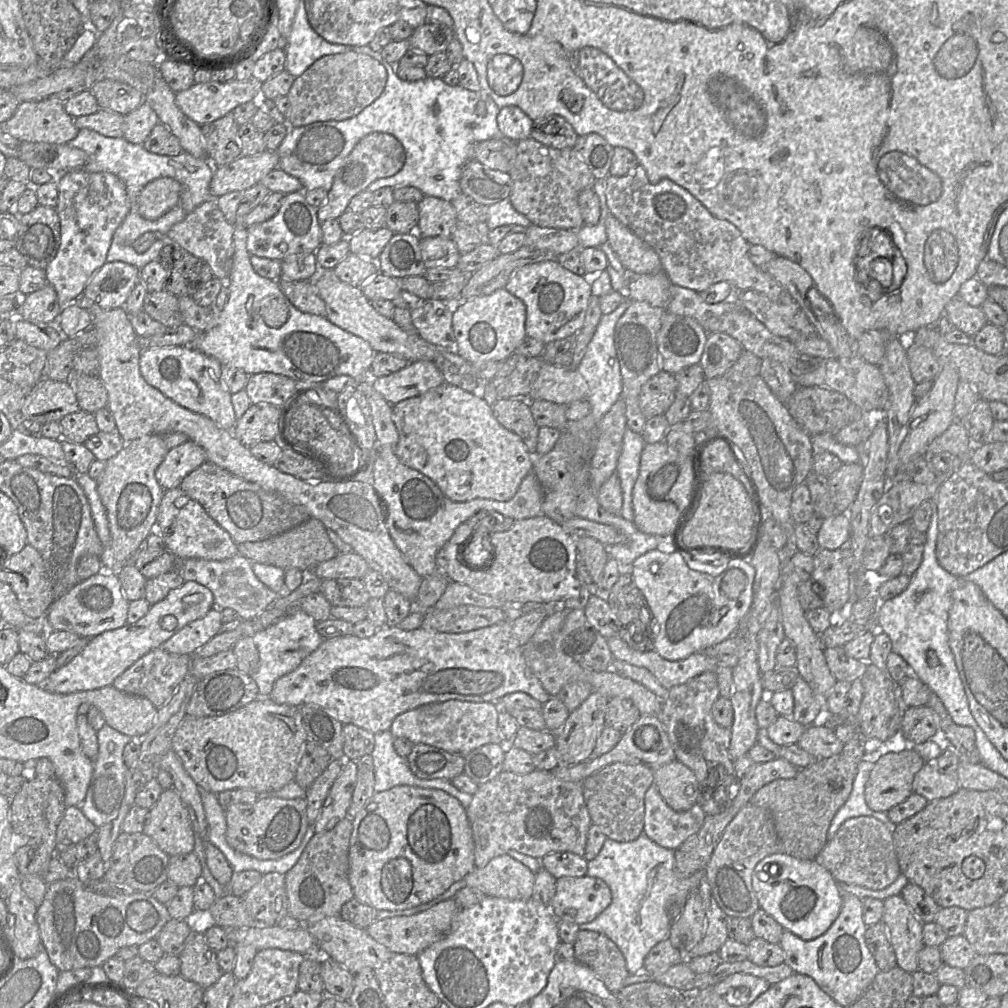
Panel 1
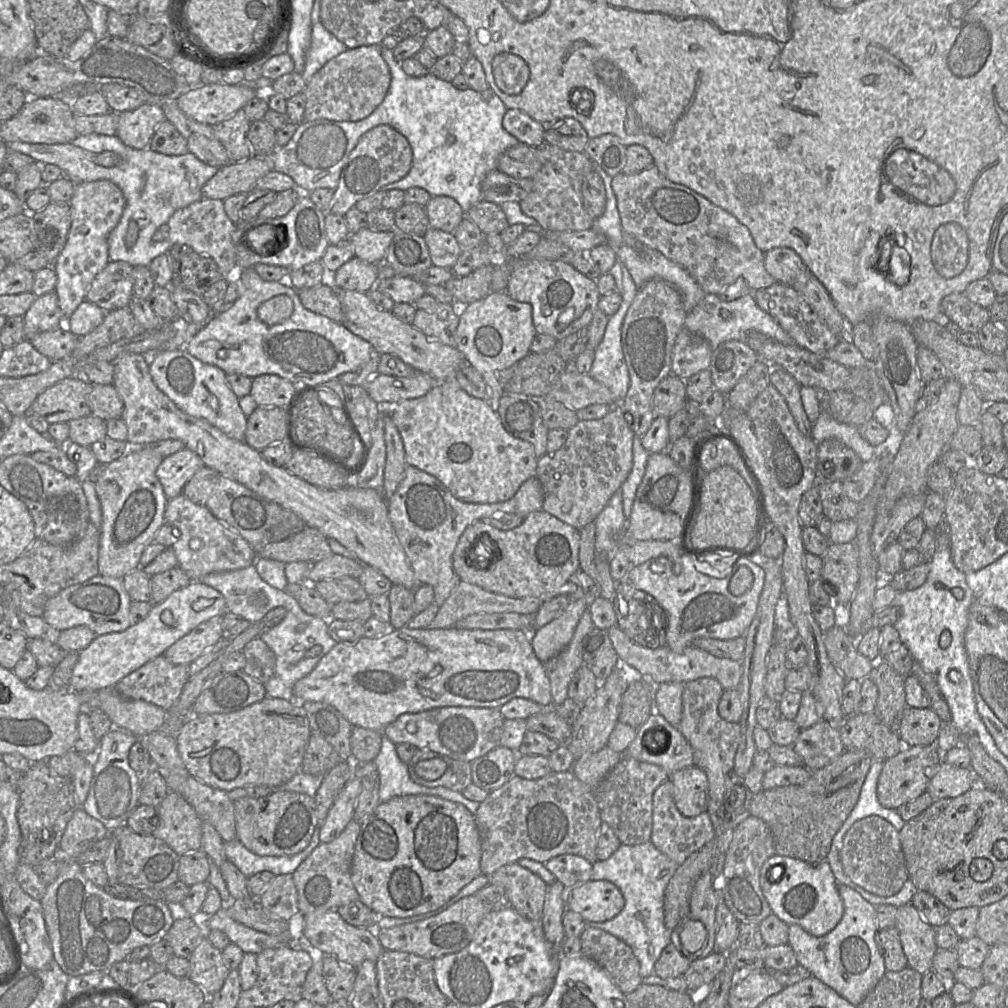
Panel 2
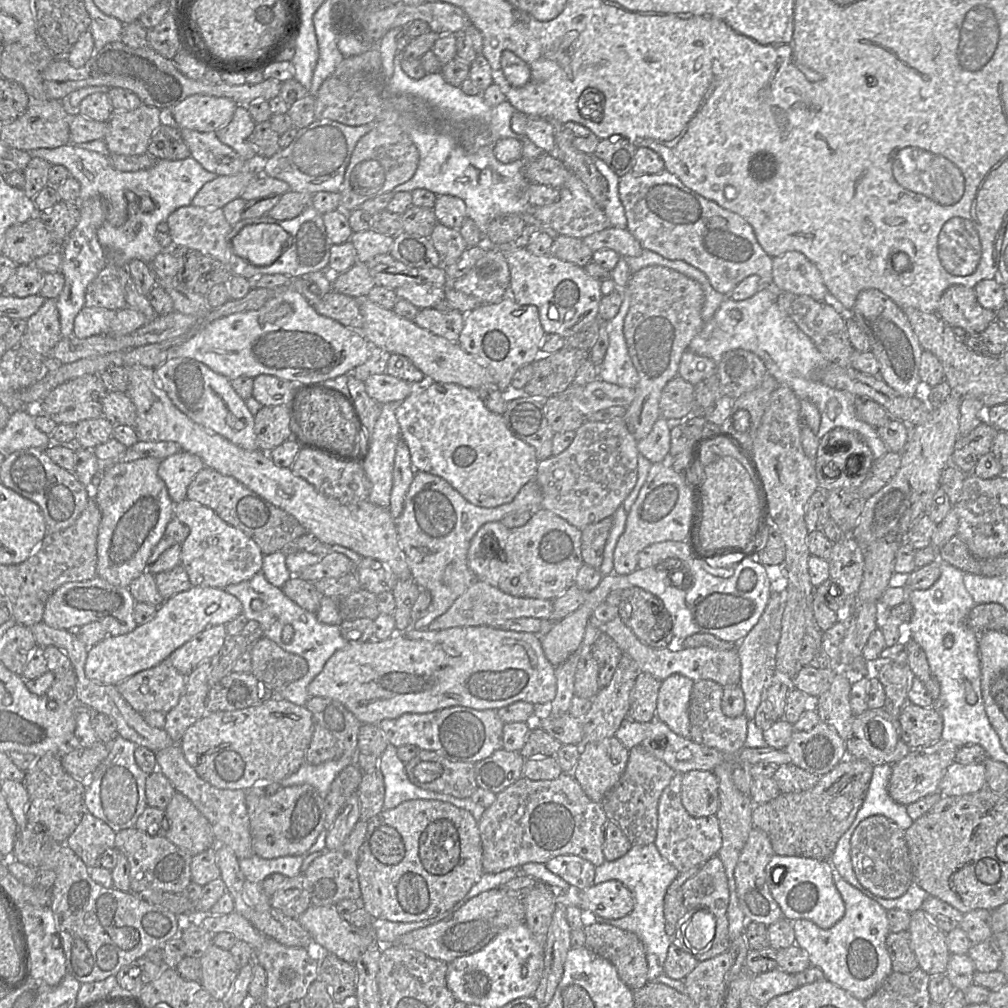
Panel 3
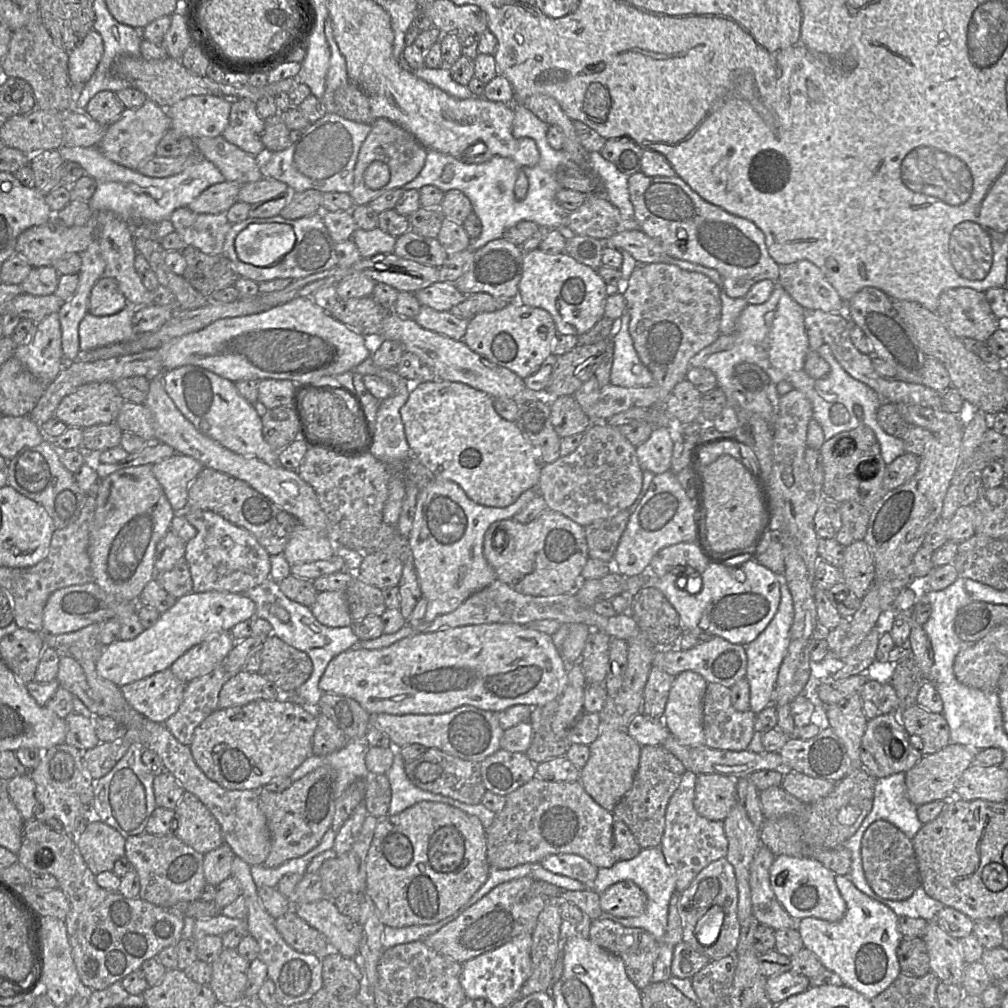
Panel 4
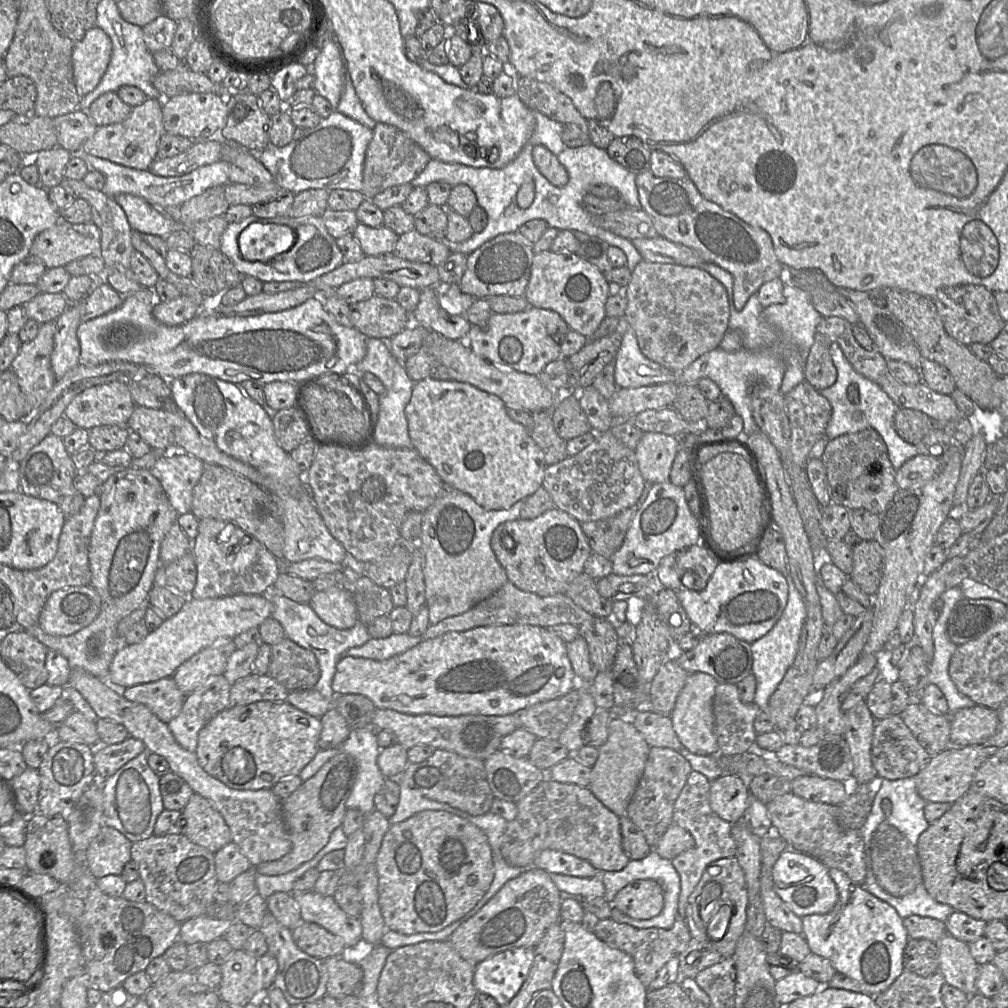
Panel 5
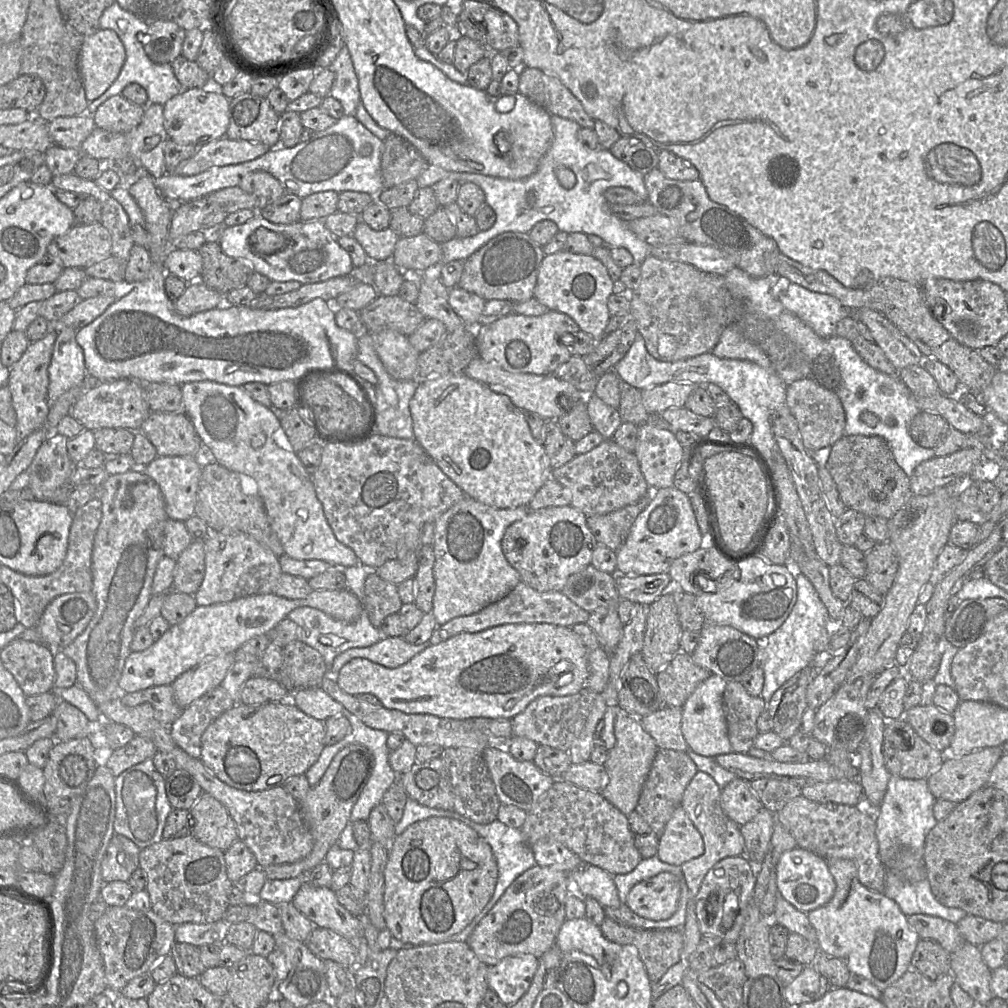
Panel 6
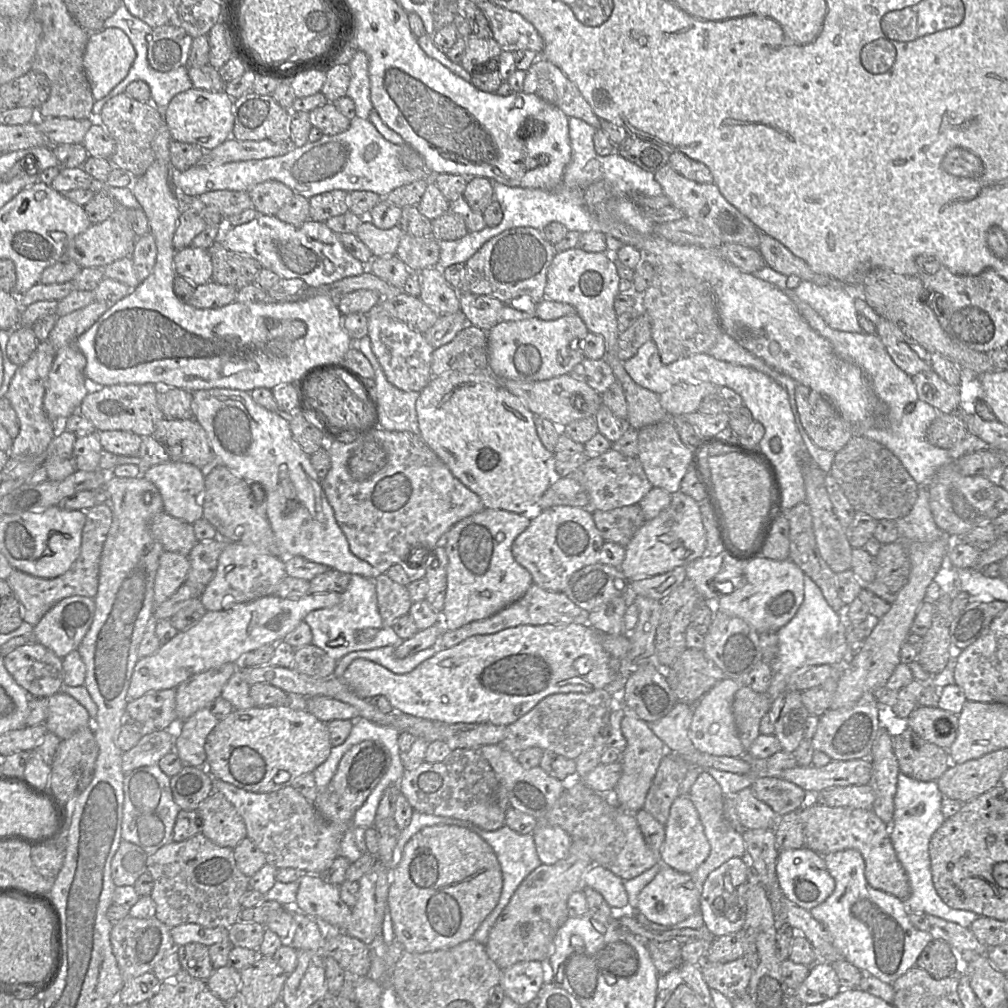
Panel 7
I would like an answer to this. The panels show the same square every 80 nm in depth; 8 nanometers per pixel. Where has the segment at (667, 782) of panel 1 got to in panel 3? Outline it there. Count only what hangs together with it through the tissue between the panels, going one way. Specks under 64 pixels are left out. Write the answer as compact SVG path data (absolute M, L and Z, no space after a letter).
M692 770L683 773L681 802L693 817L715 815L719 809L717 777L710 771Z

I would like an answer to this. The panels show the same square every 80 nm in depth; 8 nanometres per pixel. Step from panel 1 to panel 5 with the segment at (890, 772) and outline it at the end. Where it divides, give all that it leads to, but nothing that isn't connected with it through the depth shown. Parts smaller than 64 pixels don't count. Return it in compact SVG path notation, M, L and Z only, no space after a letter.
M987 745L949 746L940 753L932 755L929 762L914 776L918 794L926 802L954 803L969 791L977 770L997 748L999 747Z

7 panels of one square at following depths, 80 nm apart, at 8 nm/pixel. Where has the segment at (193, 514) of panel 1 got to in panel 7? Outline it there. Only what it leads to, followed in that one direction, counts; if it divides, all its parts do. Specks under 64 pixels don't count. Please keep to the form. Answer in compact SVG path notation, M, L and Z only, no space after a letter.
M228 542L219 557L214 577L205 586L199 599L207 611L222 611L237 603L274 595L275 589L286 575L283 559L255 545Z

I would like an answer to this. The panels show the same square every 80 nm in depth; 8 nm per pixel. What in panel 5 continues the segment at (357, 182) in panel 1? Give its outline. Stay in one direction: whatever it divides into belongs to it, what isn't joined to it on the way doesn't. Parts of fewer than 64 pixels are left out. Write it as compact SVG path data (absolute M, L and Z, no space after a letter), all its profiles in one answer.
M377 122L373 137L367 147L361 193L366 200L372 200L380 192L394 186L412 182L430 160L428 153L399 128Z

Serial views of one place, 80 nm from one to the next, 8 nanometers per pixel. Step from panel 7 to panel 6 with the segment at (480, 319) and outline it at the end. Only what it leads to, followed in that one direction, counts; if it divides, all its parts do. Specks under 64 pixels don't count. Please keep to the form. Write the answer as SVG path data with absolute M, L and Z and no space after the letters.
M459 286L448 289L448 302L467 327L476 328L486 300Z

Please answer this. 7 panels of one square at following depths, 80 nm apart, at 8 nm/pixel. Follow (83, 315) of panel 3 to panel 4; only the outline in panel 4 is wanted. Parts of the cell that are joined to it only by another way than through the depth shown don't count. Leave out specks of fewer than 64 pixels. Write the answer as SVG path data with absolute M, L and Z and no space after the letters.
M128 303L122 310L109 316L87 313L78 328L80 351L133 339L138 335L132 322L137 309L137 306Z

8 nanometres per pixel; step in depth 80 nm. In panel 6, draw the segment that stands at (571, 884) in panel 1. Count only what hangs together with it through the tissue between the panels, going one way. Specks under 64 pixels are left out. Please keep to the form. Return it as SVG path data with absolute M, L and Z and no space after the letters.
M663 872L635 884L626 897L626 905L640 917L666 920L678 909L680 895L680 879Z

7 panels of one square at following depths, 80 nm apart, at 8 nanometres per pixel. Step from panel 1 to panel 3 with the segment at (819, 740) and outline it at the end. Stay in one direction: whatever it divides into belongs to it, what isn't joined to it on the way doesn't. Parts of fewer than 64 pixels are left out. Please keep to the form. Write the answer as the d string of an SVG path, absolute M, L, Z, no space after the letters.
M822 721L809 731L795 731L784 750L790 756L791 764L818 776L830 772L848 757L844 740L833 727Z

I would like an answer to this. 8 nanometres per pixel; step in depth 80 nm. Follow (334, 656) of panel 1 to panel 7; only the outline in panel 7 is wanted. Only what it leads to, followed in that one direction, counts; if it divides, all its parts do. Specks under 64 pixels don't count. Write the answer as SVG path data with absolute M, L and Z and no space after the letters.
M544 624L471 636L435 653L406 674L395 674L371 660L357 658L342 680L359 697L382 695L395 711L415 717L446 724L508 726L549 695L602 690L615 676L614 663L590 625Z

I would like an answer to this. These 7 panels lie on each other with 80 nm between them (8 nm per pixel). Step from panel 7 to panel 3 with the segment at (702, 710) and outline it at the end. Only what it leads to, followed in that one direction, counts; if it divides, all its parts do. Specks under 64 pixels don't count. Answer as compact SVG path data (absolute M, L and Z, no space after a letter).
M673 674L661 682L657 698L656 718L685 739L690 739L688 709L693 684L690 678Z

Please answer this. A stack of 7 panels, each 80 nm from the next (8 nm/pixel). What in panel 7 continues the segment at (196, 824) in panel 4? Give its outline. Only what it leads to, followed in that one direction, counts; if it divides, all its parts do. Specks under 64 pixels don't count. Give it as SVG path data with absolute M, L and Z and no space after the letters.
M213 791L200 804L197 812L201 834L213 843L234 849L247 838L243 818L222 793Z

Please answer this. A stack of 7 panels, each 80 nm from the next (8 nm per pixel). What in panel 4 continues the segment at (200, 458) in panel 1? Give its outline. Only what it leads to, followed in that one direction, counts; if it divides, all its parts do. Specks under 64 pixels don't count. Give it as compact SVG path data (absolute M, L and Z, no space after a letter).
M174 453L152 465L152 472L176 513L188 508L188 488L204 466L191 456Z

